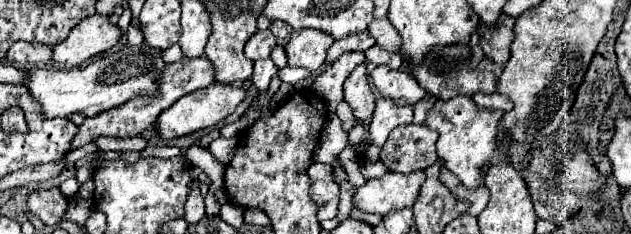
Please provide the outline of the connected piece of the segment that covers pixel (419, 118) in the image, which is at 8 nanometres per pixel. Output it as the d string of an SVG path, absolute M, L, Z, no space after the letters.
M423 98L423 100L419 100L419 102L415 104L415 118L413 118L413 122L415 122L415 124L423 124L425 116L427 116L427 110L429 110L433 104L435 104L433 98Z

